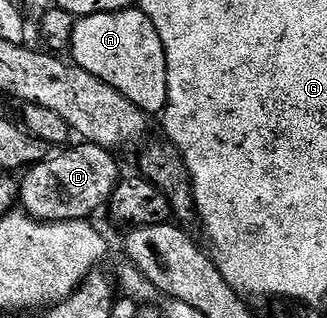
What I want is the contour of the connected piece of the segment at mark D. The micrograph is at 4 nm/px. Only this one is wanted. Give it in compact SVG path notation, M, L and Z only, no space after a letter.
M80 142L77 145L77 148L57 151L60 152L57 156L56 153L49 155L47 160L31 165L23 173L19 203L32 219L46 224L88 220L111 201L112 192L122 179L120 168L112 157L115 155L97 144Z

